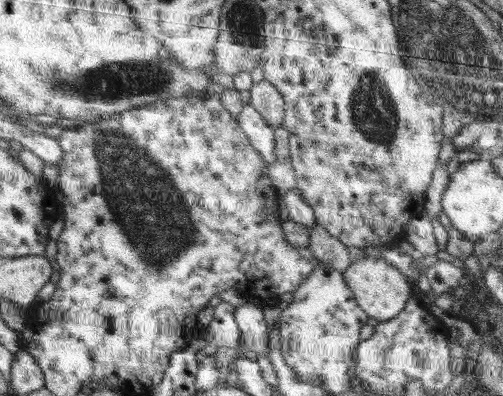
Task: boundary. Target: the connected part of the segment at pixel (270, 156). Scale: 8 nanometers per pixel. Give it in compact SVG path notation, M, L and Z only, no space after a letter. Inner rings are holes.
M248 103L236 117L237 125L245 133L249 144L258 151L268 165L276 163L277 160L274 157L275 130L265 123L263 116Z

